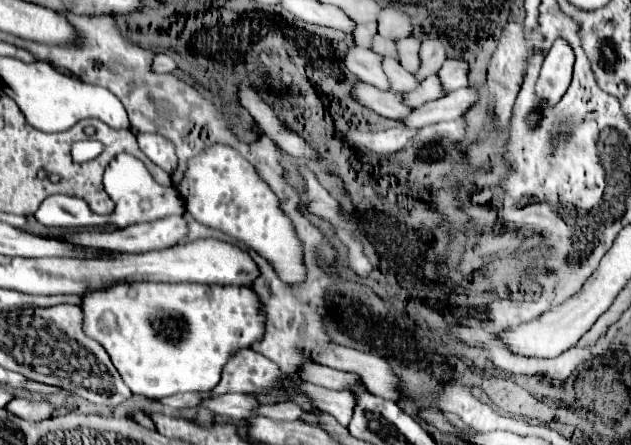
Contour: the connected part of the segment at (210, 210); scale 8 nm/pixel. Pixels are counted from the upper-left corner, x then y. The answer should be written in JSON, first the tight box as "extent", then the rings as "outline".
{"extent":[175,143,307,287],"outline":[[[223,143],[203,149],[203,153],[197,153],[187,161],[187,171],[181,181],[175,183],[175,189],[185,199],[187,213],[195,221],[219,229],[259,253],[287,287],[295,287],[307,279],[305,247],[303,241],[299,241],[293,221],[283,213],[275,191],[261,179],[259,171],[237,153],[237,149]]]}

